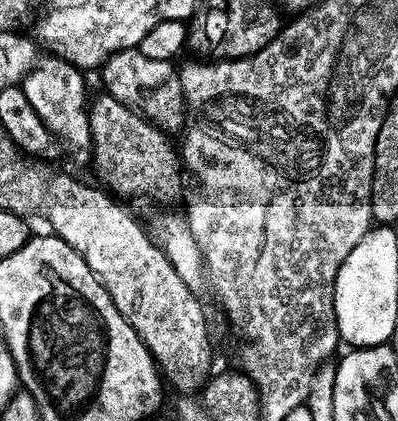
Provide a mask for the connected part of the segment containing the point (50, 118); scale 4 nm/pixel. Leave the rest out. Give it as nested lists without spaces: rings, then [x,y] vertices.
[[[51,54],[48,60],[40,59],[35,67],[23,77],[21,87],[29,106],[41,118],[41,122],[50,130],[52,137],[59,140],[71,151],[77,163],[83,164],[92,159],[91,154],[91,118],[89,115],[89,95],[84,73],[68,60],[60,60]]]

